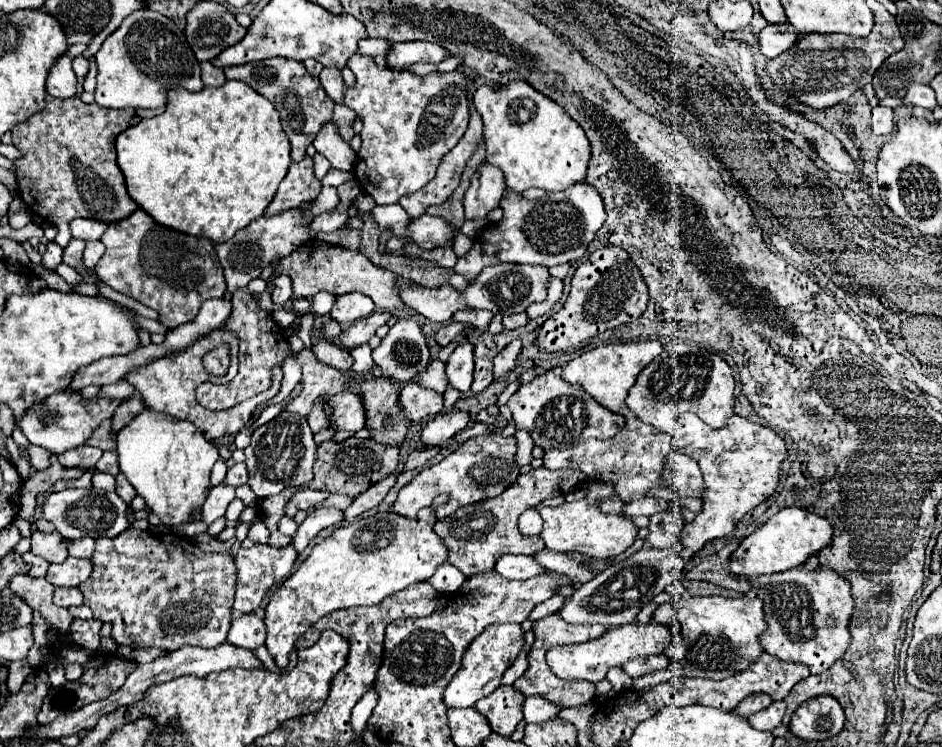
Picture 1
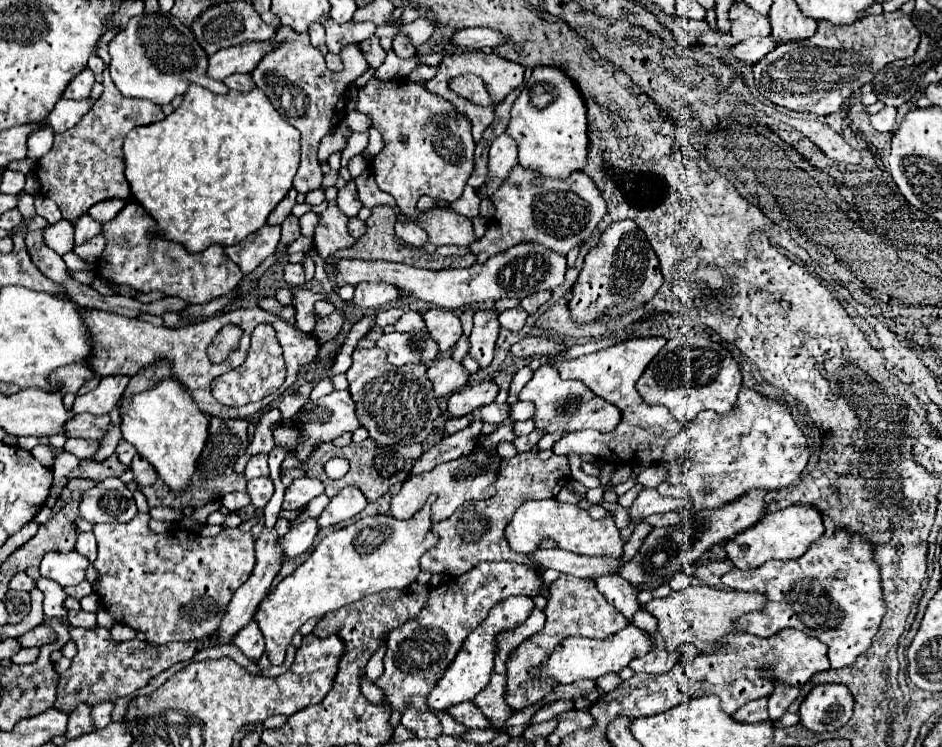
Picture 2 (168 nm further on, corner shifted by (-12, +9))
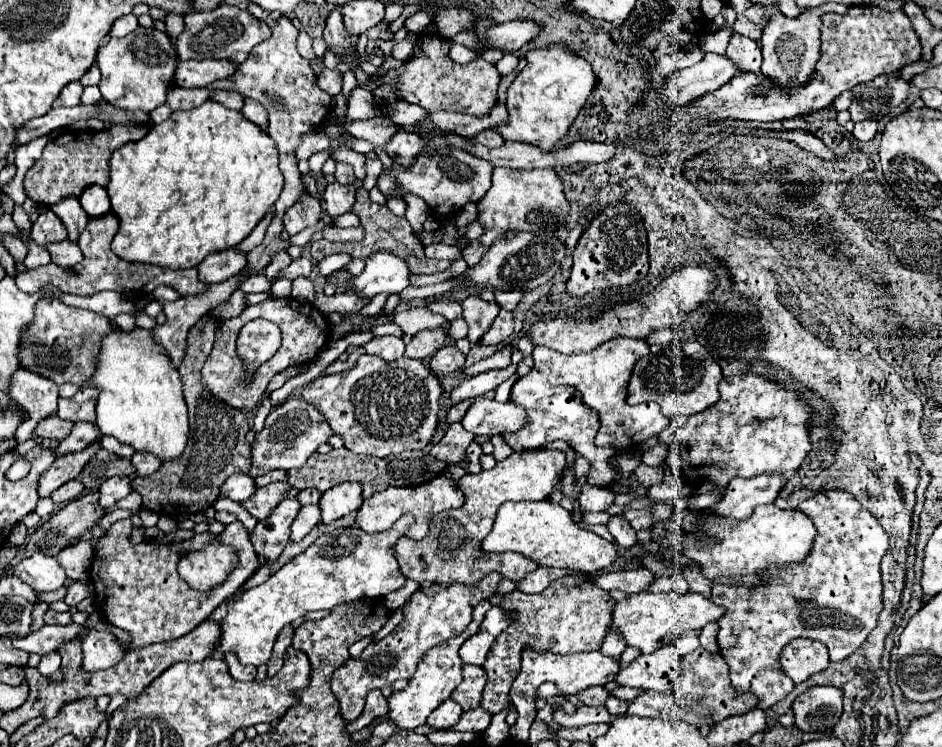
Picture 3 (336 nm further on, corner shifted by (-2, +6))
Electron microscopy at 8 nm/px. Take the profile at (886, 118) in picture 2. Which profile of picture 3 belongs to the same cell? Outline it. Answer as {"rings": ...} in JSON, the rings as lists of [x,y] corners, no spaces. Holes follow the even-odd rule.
{"rings":[[[867,119],[867,121],[861,121],[861,123],[855,123],[855,129],[853,129],[853,135],[859,139],[859,141],[869,141],[875,137],[877,133],[877,121],[873,119]]]}

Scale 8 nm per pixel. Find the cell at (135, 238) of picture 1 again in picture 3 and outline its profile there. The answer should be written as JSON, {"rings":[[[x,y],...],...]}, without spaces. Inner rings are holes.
{"rings":[[[105,213],[101,217],[89,219],[89,225],[85,227],[85,233],[81,233],[79,237],[79,247],[83,251],[83,261],[77,263],[71,269],[63,269],[57,267],[55,263],[47,265],[47,267],[37,267],[37,269],[29,269],[27,273],[17,275],[17,287],[25,293],[37,293],[41,289],[41,285],[57,285],[61,291],[65,293],[73,293],[73,295],[93,295],[99,291],[117,291],[123,297],[129,300],[136,300],[141,295],[151,293],[155,287],[159,285],[167,285],[173,287],[181,297],[187,295],[201,295],[207,291],[207,283],[203,283],[199,279],[197,267],[185,269],[185,271],[171,271],[165,269],[161,265],[151,265],[151,263],[135,263],[135,261],[125,261],[121,257],[117,257],[111,251],[111,241],[115,237],[115,233],[119,231],[119,219],[113,213]]]}

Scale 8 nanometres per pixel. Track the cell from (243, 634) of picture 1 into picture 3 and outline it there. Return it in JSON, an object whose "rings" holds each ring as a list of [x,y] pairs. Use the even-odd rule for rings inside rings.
{"rings":[[[231,651],[225,653],[225,663],[227,663],[227,667],[229,667],[229,673],[231,673],[237,681],[253,681],[253,679],[255,679],[257,669],[241,665],[235,653],[231,653]]]}

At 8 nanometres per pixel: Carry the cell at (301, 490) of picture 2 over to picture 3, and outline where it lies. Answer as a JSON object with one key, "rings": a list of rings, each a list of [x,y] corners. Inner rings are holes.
{"rings":[[[269,483],[265,487],[257,487],[257,491],[253,493],[253,497],[249,501],[243,501],[241,505],[259,521],[267,519],[273,509],[283,501],[283,499],[291,499],[297,497],[299,489],[293,489],[289,483]]]}

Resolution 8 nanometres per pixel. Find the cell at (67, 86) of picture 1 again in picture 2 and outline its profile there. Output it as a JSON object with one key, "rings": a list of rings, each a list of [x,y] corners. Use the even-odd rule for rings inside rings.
{"rings":[[[85,68],[81,74],[77,74],[69,82],[63,98],[69,98],[69,100],[85,100],[89,96],[93,84],[95,84],[95,76],[93,76],[93,72],[89,68]]]}

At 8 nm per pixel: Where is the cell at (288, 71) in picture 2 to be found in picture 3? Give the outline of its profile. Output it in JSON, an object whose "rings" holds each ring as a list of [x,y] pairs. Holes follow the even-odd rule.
{"rings":[[[269,19],[267,25],[271,27],[271,37],[259,45],[253,47],[253,51],[249,53],[247,61],[243,61],[239,65],[239,69],[233,73],[233,77],[229,79],[221,79],[215,81],[208,86],[210,89],[233,89],[245,97],[251,97],[255,101],[259,101],[269,115],[269,135],[273,135],[277,149],[279,149],[279,167],[281,173],[285,177],[285,187],[275,203],[275,215],[283,217],[285,209],[289,209],[291,205],[295,205],[305,193],[305,183],[303,183],[303,175],[297,169],[297,155],[295,149],[301,145],[301,135],[313,131],[317,125],[321,125],[329,111],[331,111],[331,101],[333,97],[319,89],[317,85],[317,75],[311,69],[309,61],[303,59],[297,51],[297,35],[299,29],[287,19]]]}

